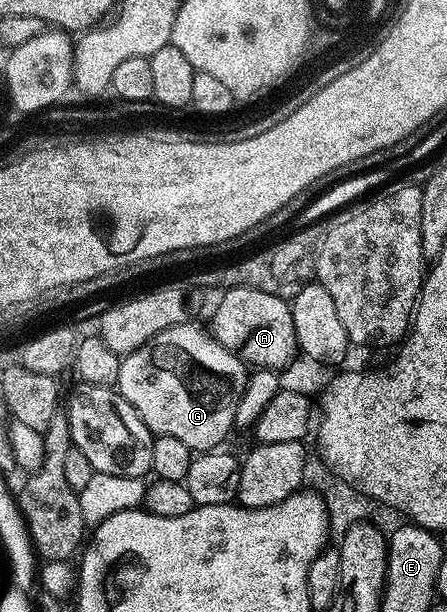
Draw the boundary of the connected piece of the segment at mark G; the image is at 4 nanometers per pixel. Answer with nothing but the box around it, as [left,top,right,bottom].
[116,322,248,454]

